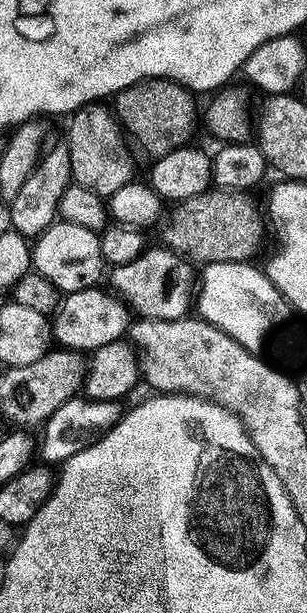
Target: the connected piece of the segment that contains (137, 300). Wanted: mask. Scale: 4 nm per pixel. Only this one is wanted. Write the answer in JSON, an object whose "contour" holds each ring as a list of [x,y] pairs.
{"contour":[[[157,245],[157,248],[155,248],[154,251],[153,248],[146,250],[145,254],[140,255],[140,257],[135,261],[131,261],[122,267],[113,267],[111,271],[111,279],[113,275],[113,283],[117,286],[117,288],[115,288],[116,294],[120,296],[120,298],[124,299],[125,302],[129,304],[130,308],[136,312],[136,314],[138,311],[138,316],[140,316],[141,319],[154,319],[155,321],[179,321],[180,319],[190,318],[192,311],[189,310],[194,310],[195,307],[195,296],[199,291],[199,275],[198,272],[195,273],[193,270],[195,270],[194,264],[190,262],[190,260],[186,259],[184,255],[179,255],[176,251],[171,251],[164,245]]]}

